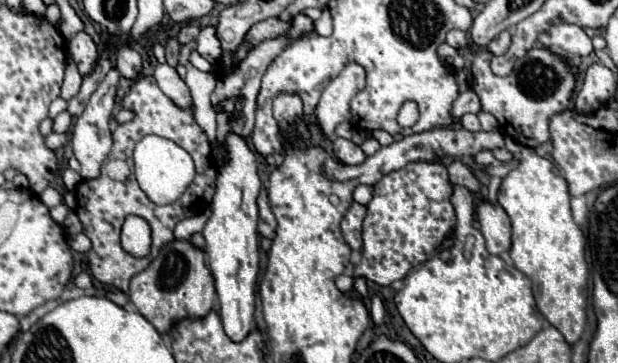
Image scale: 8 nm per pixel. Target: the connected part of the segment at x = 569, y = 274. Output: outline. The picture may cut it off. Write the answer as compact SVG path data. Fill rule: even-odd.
M522 148L518 166L502 180L498 202L512 222L510 256L514 266L532 280L532 292L540 314L572 346L580 340L586 324L588 266L584 260L584 234L570 212L568 184L554 162Z

